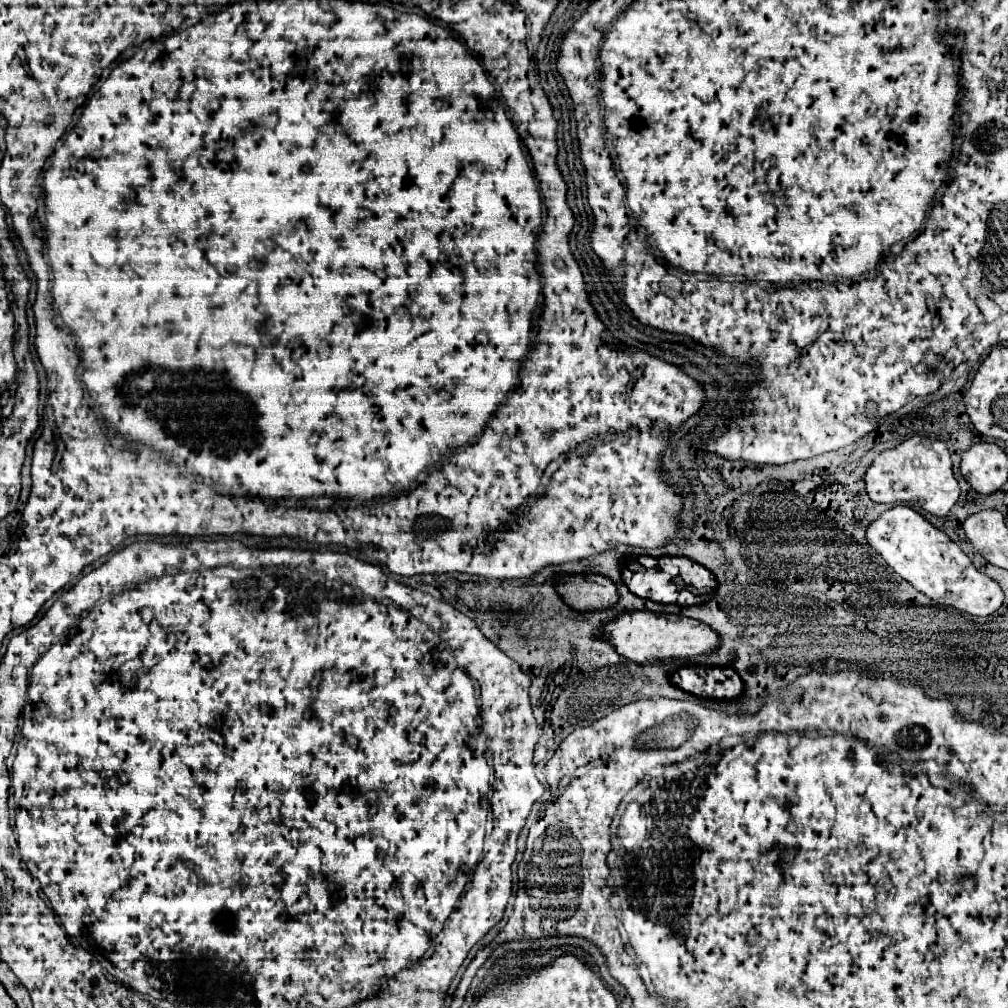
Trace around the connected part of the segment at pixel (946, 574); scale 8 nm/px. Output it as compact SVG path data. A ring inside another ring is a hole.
M906 505L884 511L866 529L866 539L888 567L940 605L956 607L970 615L992 615L1004 601L1004 593L994 579L980 573L946 533L930 525L920 513Z

